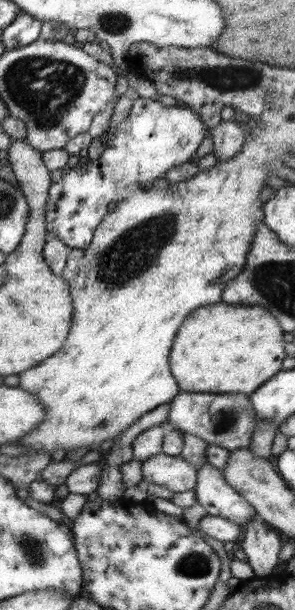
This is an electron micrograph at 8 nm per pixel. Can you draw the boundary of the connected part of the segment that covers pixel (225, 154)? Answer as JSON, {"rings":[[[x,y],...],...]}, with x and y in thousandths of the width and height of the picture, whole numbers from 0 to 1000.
{"rings":[[[749,197],[729,208],[708,213],[722,228],[722,249],[742,264],[776,262],[803,256],[841,223],[824,208],[800,200]]]}

